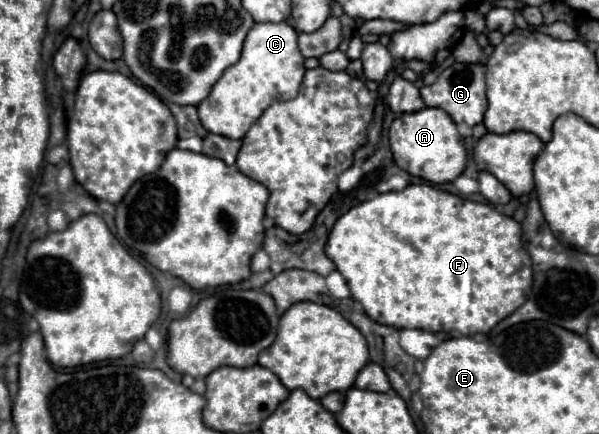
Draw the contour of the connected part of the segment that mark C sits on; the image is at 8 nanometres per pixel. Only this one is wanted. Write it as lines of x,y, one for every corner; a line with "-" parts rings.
286,21
256,23
246,35
240,61
222,73
210,95
198,105
198,115
204,129
230,139
242,139
264,109
280,99
294,99
306,73
304,57
296,39
298,33

